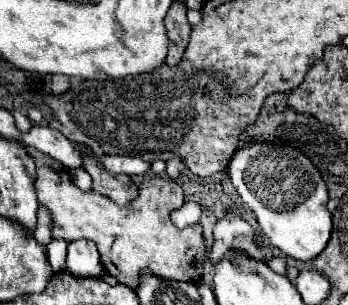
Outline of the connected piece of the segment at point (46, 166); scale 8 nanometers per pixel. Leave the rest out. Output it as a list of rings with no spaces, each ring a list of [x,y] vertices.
[[[27,147],[27,153],[31,159],[35,159],[37,165],[35,189],[39,205],[47,207],[53,217],[53,239],[67,239],[67,243],[77,239],[95,241],[105,271],[129,287],[137,287],[141,269],[151,269],[155,275],[173,281],[197,281],[203,277],[205,243],[201,229],[181,231],[169,221],[169,213],[183,205],[183,191],[175,181],[163,177],[145,179],[137,183],[139,195],[131,203],[117,205],[105,195],[99,195],[95,191],[81,191],[75,187],[67,169],[49,155],[33,147]]]

